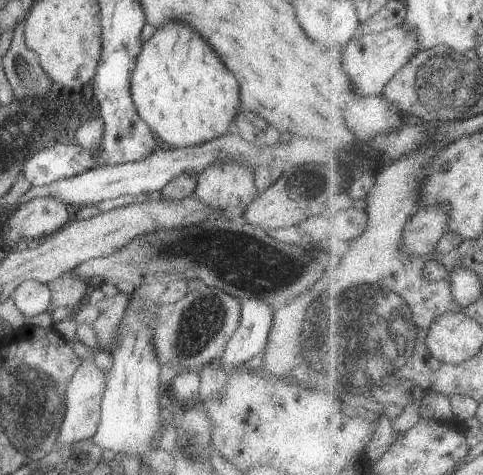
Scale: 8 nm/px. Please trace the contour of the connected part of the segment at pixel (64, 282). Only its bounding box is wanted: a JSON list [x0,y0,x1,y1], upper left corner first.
[45,275,88,309]

